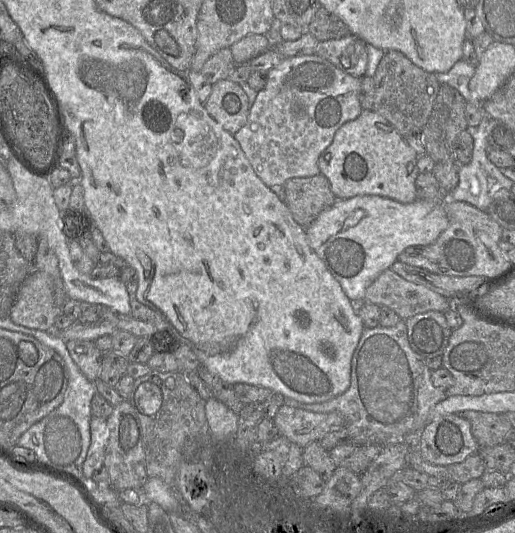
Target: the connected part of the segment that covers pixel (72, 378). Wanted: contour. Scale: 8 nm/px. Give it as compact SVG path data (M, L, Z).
M64 347L64 353L54 349L64 360L69 371L68 388L63 402L39 422L32 425L19 438L17 445L35 452L36 459L46 465L82 476L82 466L90 446L91 400L96 394L95 383L90 381L75 364Z

